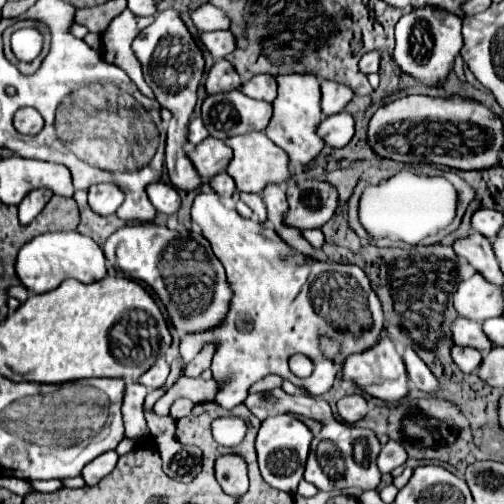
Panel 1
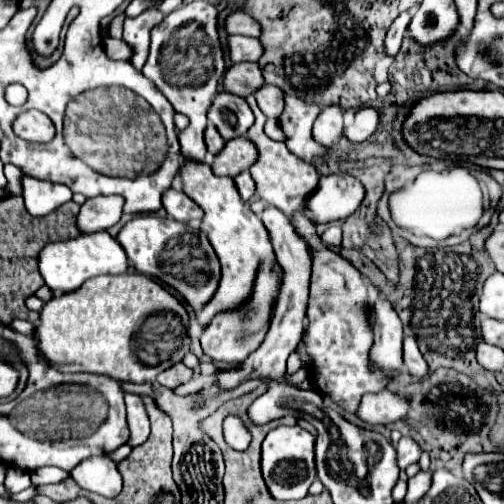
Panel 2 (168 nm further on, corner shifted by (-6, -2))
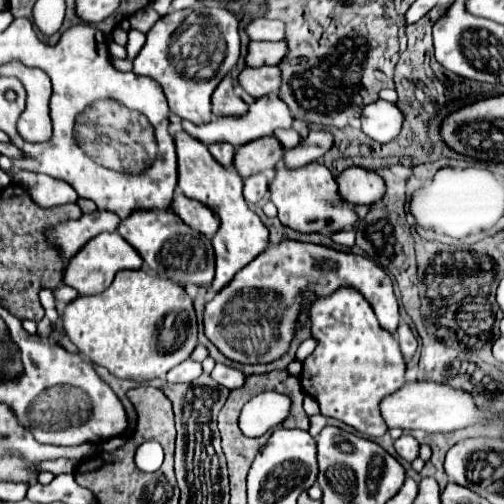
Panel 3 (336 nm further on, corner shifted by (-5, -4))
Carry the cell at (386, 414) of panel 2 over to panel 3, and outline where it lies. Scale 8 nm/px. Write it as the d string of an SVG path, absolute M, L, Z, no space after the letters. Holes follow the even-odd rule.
M435 382L403 384L397 392L381 400L381 416L389 428L401 428L401 430L417 428L425 432L451 432L483 420L473 404L471 394Z

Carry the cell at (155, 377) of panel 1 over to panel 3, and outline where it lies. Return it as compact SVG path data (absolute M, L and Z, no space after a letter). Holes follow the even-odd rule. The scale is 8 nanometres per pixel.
M185 360L167 374L167 382L189 382L191 384L199 376L201 376L201 364L193 360Z

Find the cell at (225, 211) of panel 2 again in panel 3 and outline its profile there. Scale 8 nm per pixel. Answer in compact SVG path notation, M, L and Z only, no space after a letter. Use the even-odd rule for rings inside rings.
M179 130L175 132L175 148L177 148L177 164L179 164L179 190L195 198L203 204L207 204L221 220L219 230L213 236L213 248L215 248L215 260L217 260L217 272L215 280L209 288L209 294L217 294L219 288L225 288L235 274L249 264L255 256L259 256L269 246L269 232L259 220L255 212L251 212L243 198L243 180L233 168L221 166L207 150L207 146L195 138L191 138L187 132Z

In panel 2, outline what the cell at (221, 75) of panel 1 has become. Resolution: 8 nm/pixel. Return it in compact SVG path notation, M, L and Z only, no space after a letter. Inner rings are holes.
M258 62L234 64L224 76L224 90L242 98L248 94L254 94L262 86L264 86L264 76Z

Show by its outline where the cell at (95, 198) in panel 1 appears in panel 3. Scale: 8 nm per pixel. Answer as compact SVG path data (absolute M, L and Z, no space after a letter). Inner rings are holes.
M97 210L91 214L83 214L77 220L67 220L67 222L57 224L55 228L49 230L49 238L53 240L53 244L57 244L57 248L65 256L65 260L69 260L93 236L97 236L101 232L115 232L119 222L121 222L121 218L115 216L115 212Z

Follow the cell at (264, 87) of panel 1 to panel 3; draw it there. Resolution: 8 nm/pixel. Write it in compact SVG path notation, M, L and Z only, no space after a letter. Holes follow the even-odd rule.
M267 94L267 96L261 96L257 98L251 106L249 106L249 112L243 120L233 120L233 118L215 118L207 124L201 124L201 126L195 126L191 122L183 122L183 130L187 130L191 136L195 136L197 140L205 142L205 144L213 144L213 142L229 142L233 146L241 146L241 144L247 144L255 138L261 138L261 136L267 136L267 134L273 134L275 128L291 128L293 124L293 116L287 108L287 104L277 96L277 94Z

